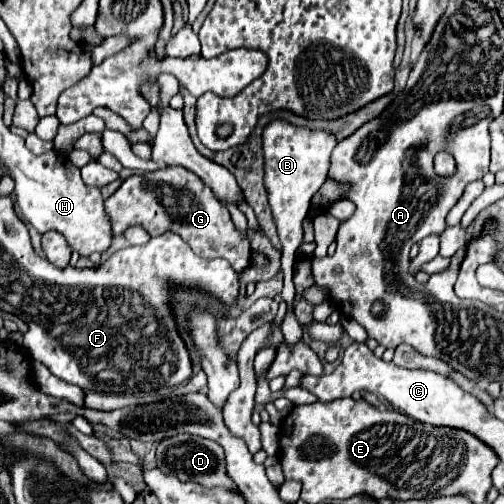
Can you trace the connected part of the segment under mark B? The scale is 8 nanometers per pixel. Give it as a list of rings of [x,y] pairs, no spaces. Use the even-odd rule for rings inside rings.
[[[274,118],[262,130],[262,150],[264,150],[264,186],[268,192],[268,202],[278,228],[282,244],[282,274],[284,290],[282,298],[287,302],[287,312],[282,322],[284,342],[298,342],[302,339],[303,329],[297,322],[291,307],[294,302],[294,254],[302,244],[302,220],[310,210],[310,200],[318,188],[326,182],[330,170],[330,156],[338,144],[336,136],[328,130],[310,130],[306,126],[294,126],[282,118]]]

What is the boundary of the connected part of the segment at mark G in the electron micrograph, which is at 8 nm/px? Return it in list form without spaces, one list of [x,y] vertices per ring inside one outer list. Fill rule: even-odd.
[[[164,166],[154,172],[126,178],[106,200],[106,214],[112,224],[112,236],[120,236],[130,226],[142,226],[150,236],[158,236],[166,232],[166,228],[172,228],[200,258],[224,258],[236,272],[242,272],[250,264],[248,238],[234,228],[228,208],[224,208],[224,204],[212,196],[212,190],[186,168]]]

